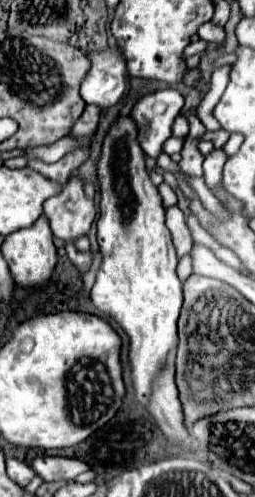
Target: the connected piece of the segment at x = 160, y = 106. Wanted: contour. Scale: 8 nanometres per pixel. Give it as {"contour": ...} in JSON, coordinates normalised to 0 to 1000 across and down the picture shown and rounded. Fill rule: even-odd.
{"contour":[[[639,179],[553,195],[522,219],[514,239],[537,252],[545,292],[584,316],[631,308],[639,288],[671,276],[671,252],[718,215],[718,191],[694,179]]]}

